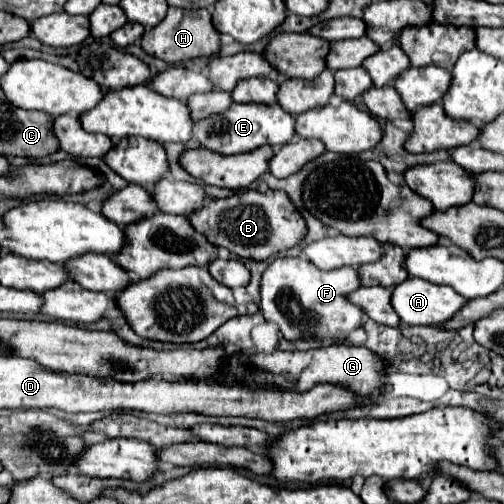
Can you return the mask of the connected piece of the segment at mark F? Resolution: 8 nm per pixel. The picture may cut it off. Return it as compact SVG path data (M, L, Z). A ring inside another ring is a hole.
M276 258L262 274L260 310L268 322L278 324L282 336L288 342L342 342L354 328L364 326L366 322L362 308L348 300L348 294L352 294L360 286L362 284L356 268L346 266L338 270L320 270L304 258ZM294 300L300 306L300 314L294 312Z

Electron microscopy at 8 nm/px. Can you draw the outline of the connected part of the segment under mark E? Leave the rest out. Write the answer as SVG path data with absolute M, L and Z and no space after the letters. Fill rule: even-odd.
M232 104L226 112L196 122L194 138L208 150L222 154L250 152L258 146L284 146L296 136L296 120L282 106L258 106L258 104Z

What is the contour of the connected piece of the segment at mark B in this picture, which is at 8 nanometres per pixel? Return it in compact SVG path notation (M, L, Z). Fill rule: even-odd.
M242 190L230 198L208 200L206 208L200 208L194 216L190 216L190 222L198 228L198 232L210 236L210 240L214 240L220 248L256 262L264 262L282 250L298 246L308 232L302 214L294 208L284 190L266 190L264 194L258 190Z

